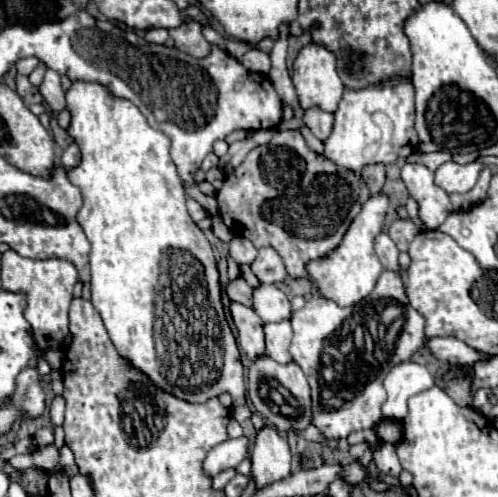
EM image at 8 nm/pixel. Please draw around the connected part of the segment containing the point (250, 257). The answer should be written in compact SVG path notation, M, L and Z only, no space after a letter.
M234 238L230 242L230 256L232 260L242 266L242 264L252 264L256 258L256 248L252 246L252 242L248 242L246 238Z

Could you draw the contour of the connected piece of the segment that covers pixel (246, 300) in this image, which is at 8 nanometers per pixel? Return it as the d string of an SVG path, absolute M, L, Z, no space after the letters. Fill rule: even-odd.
M238 278L238 280L230 282L228 288L226 288L226 292L228 292L228 296L230 296L234 302L240 302L240 304L252 308L252 288L246 284L246 280Z

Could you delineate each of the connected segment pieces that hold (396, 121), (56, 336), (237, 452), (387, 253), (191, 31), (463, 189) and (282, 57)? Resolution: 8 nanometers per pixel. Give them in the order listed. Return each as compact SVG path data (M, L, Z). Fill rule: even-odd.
M408 78L358 92L344 88L334 118L334 130L324 142L324 156L346 170L360 172L368 164L390 164L418 148L418 136L414 130L414 86Z
M8 250L2 256L2 288L26 294L28 306L24 316L30 322L34 330L34 342L42 352L58 350L62 346L64 336L68 334L68 310L76 278L78 278L76 268L66 260L58 258L30 260L18 256L14 250Z
M246 436L242 438L234 438L234 440L226 440L220 446L212 448L208 458L204 460L204 472L216 476L218 472L226 470L226 468L236 468L250 450L250 440Z
M380 234L376 238L376 254L380 258L380 264L390 270L390 272L400 272L400 264L398 264L398 248L396 244L392 242L392 238L388 234Z
M192 18L188 22L182 22L178 28L168 30L172 46L176 46L180 52L190 54L194 58L206 58L210 54L212 44L204 38L202 28L204 28L204 24L200 24L196 18Z
M444 162L438 170L436 170L436 186L440 186L442 190L446 190L448 194L466 194L474 188L476 178L482 170L482 162L472 162L468 166L460 166L456 162Z
M284 26L284 30L280 30L280 38L274 42L274 48L272 48L272 54L270 54L272 68L270 68L268 76L270 76L276 92L280 94L282 102L290 104L294 108L296 116L302 118L304 112L302 112L302 108L296 102L296 90L292 86L292 80L290 80L290 74L288 74L288 68L286 68L286 48L288 48L286 36L288 34L286 34L286 26Z

